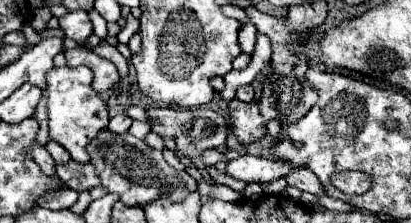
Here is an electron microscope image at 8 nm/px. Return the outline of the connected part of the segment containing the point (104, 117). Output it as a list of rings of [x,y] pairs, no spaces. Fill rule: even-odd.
[[[60,67],[48,73],[48,117],[50,117],[50,139],[58,141],[76,163],[90,163],[86,145],[108,127],[110,115],[106,103],[92,89],[92,71],[88,67]]]

